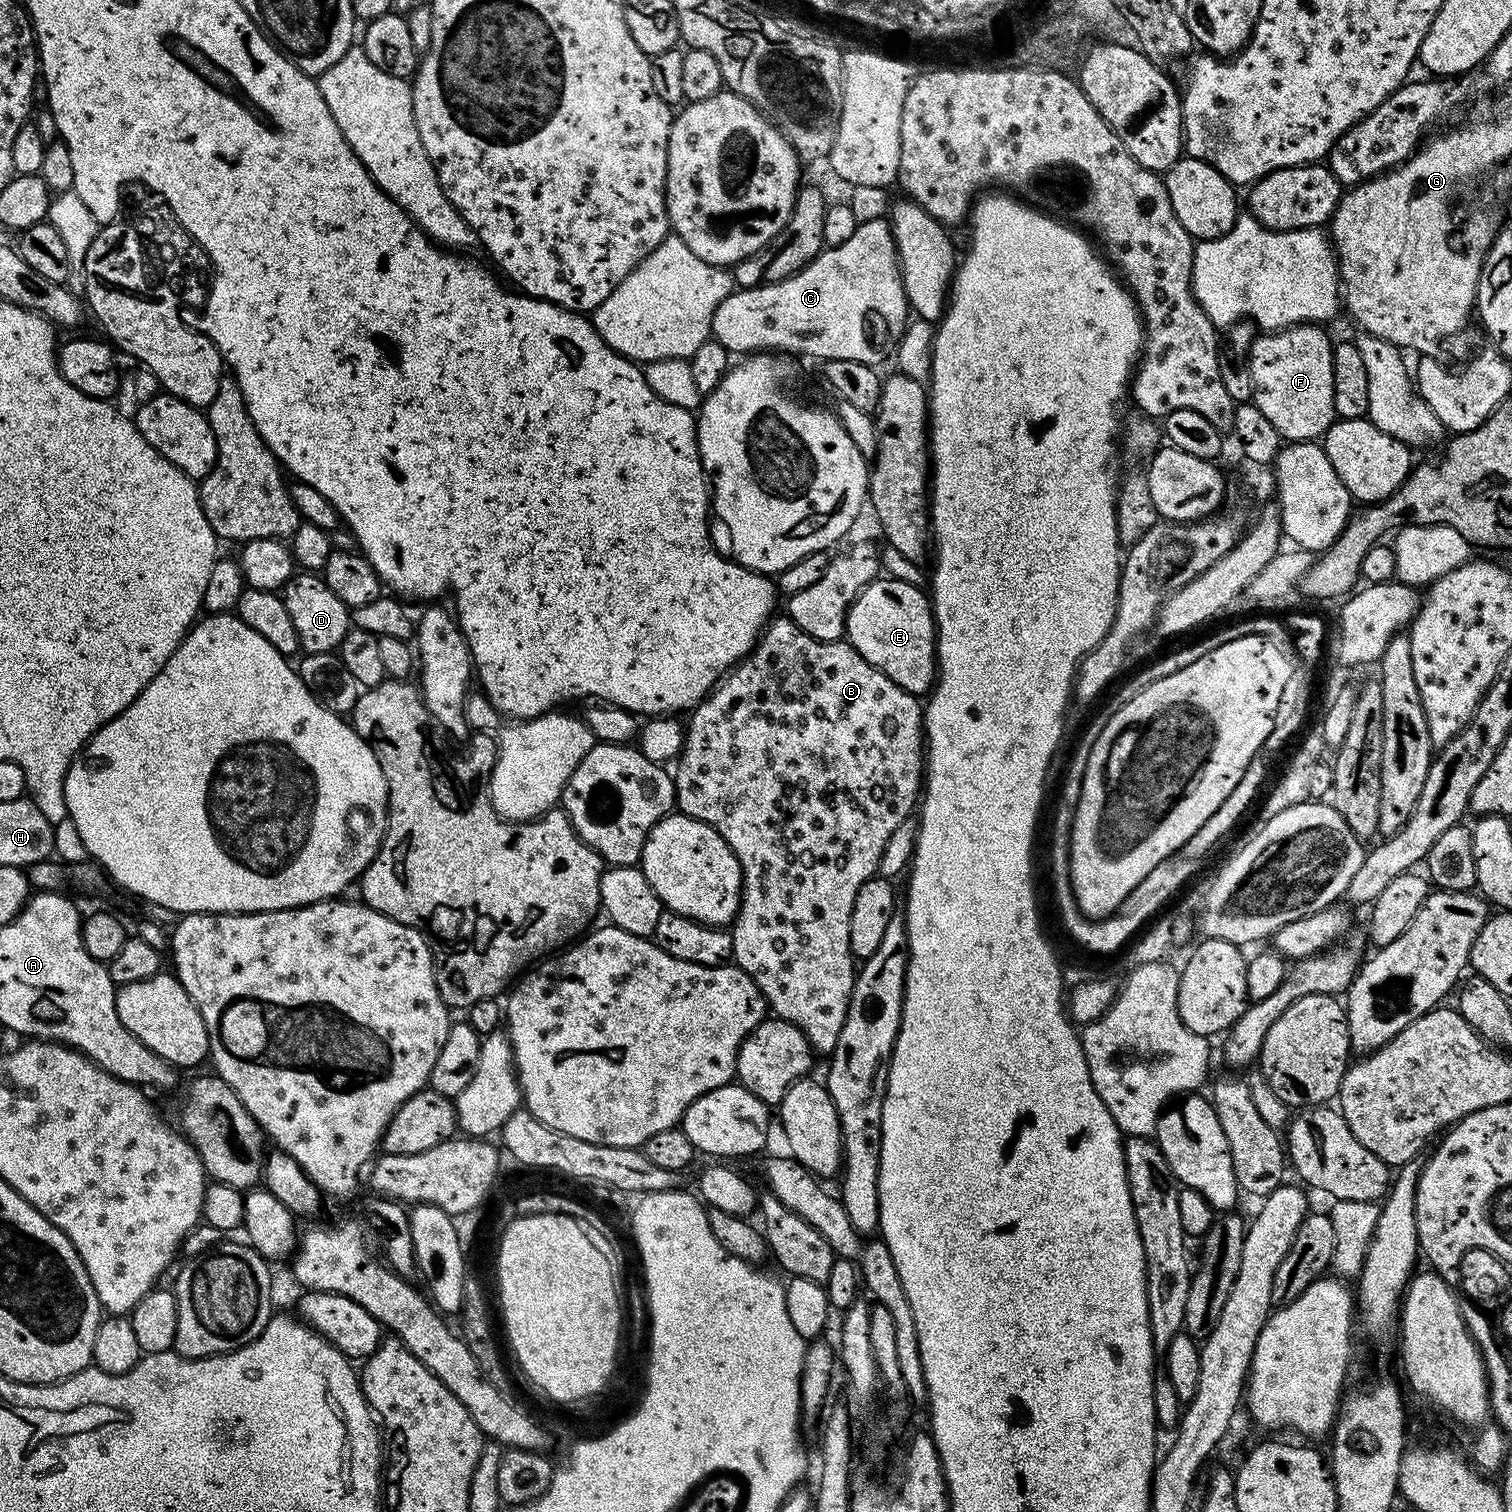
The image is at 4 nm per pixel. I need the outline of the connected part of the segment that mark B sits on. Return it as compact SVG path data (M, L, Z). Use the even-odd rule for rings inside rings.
M787 614L773 615L768 621L763 632L760 633L760 639L756 641L756 645L752 647L751 652L736 665L735 668L724 673L720 678L719 684L691 709L690 715L686 720L686 729L684 731L684 747L681 748L678 757L678 763L674 768L674 779L676 782L676 803L675 807L679 809L683 815L706 822L726 841L730 846L730 850L738 858L740 863L740 873L742 874L742 891L740 894L740 908L736 912L736 918L730 925L732 933L732 960L735 967L742 969L746 974L750 974L750 978L758 986L758 990L764 996L765 1005L769 1009L772 1008L777 1017L782 1020L788 1020L794 1026L798 1026L802 1030L802 1034L808 1039L812 1046L813 1053L831 1054L834 1046L838 1046L838 1034L842 1034L842 1026L846 1022L846 1014L850 1006L850 998L852 997L852 987L856 981L857 969L854 967L854 957L850 950L850 910L854 910L854 898L858 895L858 890L862 890L862 882L866 882L872 876L877 875L880 859L882 858L882 850L886 850L886 841L890 838L890 834L894 834L894 829L903 822L906 817L913 815L914 809L917 807L918 801L922 796L922 781L926 776L926 737L924 735L924 708L922 707L915 695L907 692L902 686L898 686L890 678L886 678L886 674L882 674L882 670L878 670L870 662L866 662L866 658L862 658L862 654L858 654L858 650L854 650L851 644L843 639L838 640L815 640L810 638L810 634L806 634L795 624Z

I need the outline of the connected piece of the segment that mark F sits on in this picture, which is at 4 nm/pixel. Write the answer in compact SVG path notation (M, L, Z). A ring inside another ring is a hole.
M1294 324L1291 328L1272 330L1257 335L1248 352L1254 382L1252 400L1285 441L1319 441L1337 419L1334 410L1334 340L1324 330L1315 324Z

